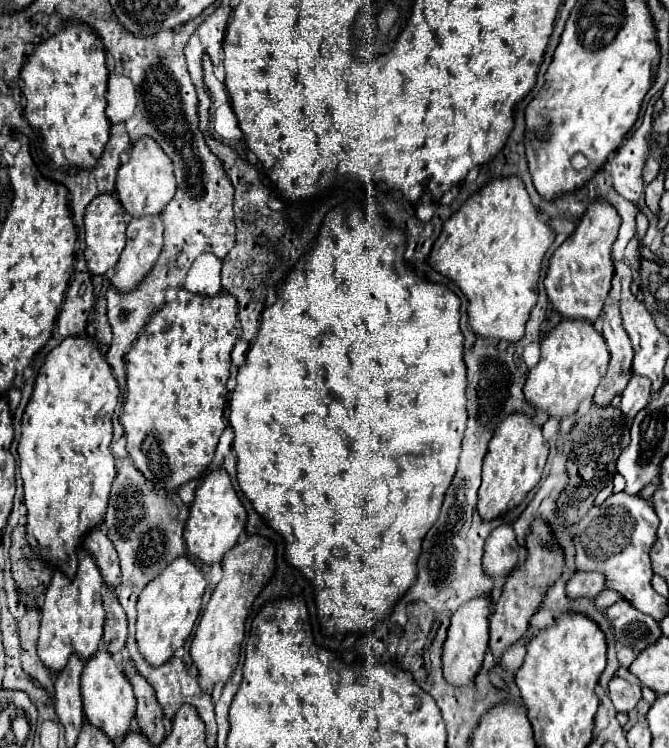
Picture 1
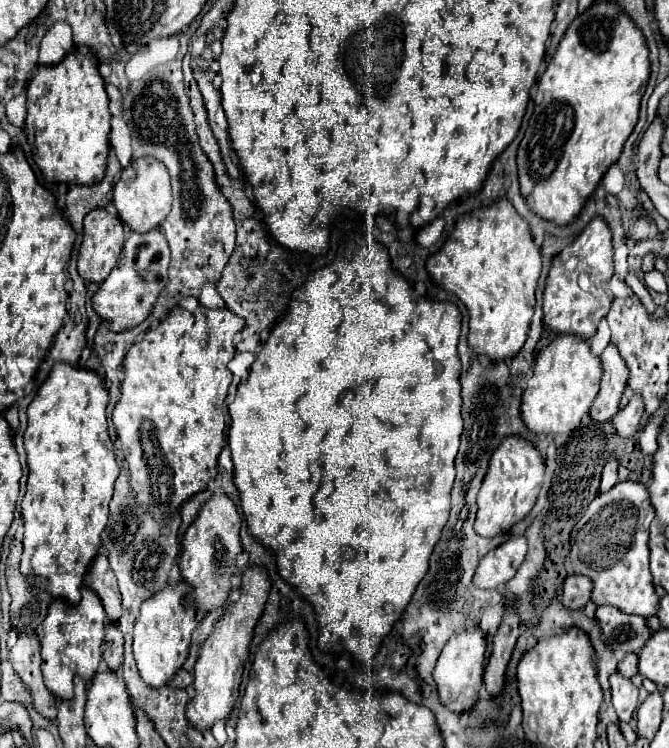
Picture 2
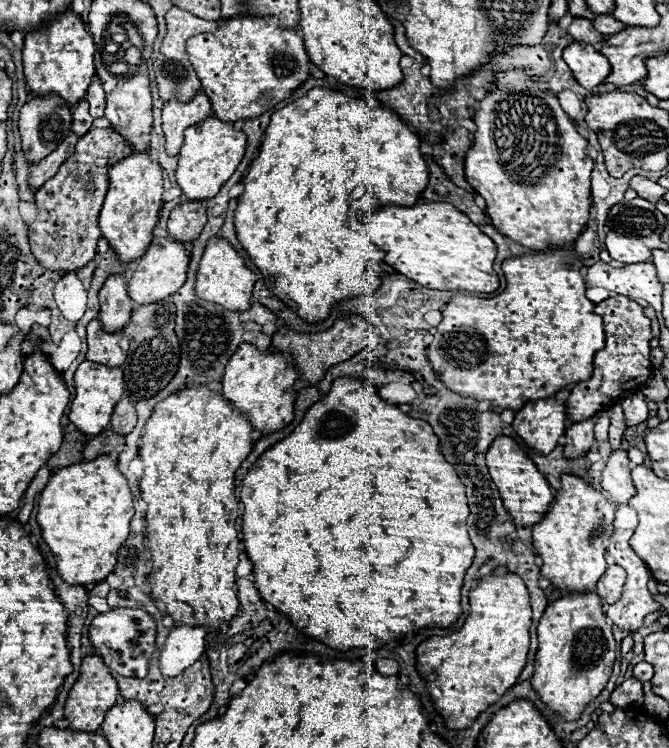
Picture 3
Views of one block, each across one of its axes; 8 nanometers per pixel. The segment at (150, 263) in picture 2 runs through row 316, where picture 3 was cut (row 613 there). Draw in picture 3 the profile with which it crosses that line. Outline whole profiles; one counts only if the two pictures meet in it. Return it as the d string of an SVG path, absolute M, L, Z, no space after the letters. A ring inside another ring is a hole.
M114 608L110 612L102 612L92 620L88 636L108 668L116 670L122 676L132 676L132 678L146 676L148 660L154 652L154 642L156 642L156 624L144 610Z

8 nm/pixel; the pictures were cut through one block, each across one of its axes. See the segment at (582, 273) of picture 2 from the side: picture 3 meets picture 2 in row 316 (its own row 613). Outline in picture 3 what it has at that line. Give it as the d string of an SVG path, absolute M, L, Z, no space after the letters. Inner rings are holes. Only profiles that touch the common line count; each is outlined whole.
M566 594L564 598L552 602L538 622L538 652L532 688L552 712L560 714L566 722L574 722L604 690L612 674L614 660L616 644L612 626L602 612L598 594Z

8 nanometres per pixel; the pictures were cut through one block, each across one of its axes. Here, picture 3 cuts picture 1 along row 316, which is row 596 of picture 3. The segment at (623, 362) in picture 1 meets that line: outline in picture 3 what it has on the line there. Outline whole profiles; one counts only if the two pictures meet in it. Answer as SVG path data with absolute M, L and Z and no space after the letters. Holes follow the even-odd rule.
M608 566L606 568L606 572L604 572L604 576L602 576L602 582L604 582L604 586L606 586L606 596L604 596L604 600L608 602L608 604L614 604L618 598L620 598L620 594L622 594L622 588L624 588L624 584L626 584L626 572L620 568L620 566Z

